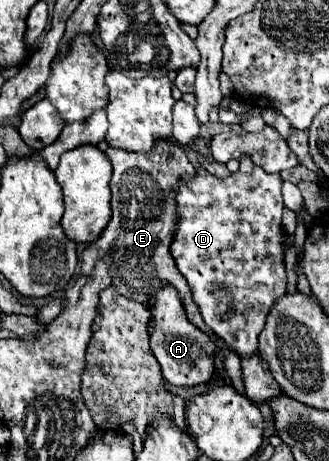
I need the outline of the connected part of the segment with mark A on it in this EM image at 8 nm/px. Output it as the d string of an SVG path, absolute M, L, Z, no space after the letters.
M164 285L156 295L152 295L148 309L152 313L152 323L148 327L150 349L162 367L164 379L178 387L196 387L208 383L214 375L216 343L212 343L204 331L188 321L178 291L172 285Z

